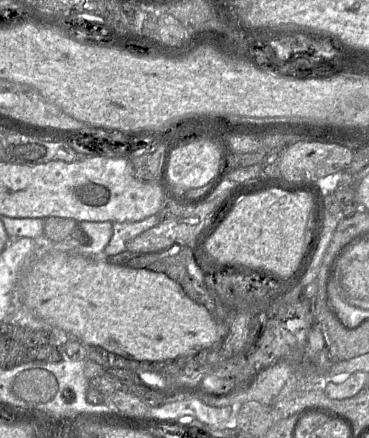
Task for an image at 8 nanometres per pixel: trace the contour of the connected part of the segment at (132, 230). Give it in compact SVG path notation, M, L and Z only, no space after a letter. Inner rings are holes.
M157 214L136 222L112 222L113 234L102 256L107 258L127 250L127 244L136 236L160 223Z

